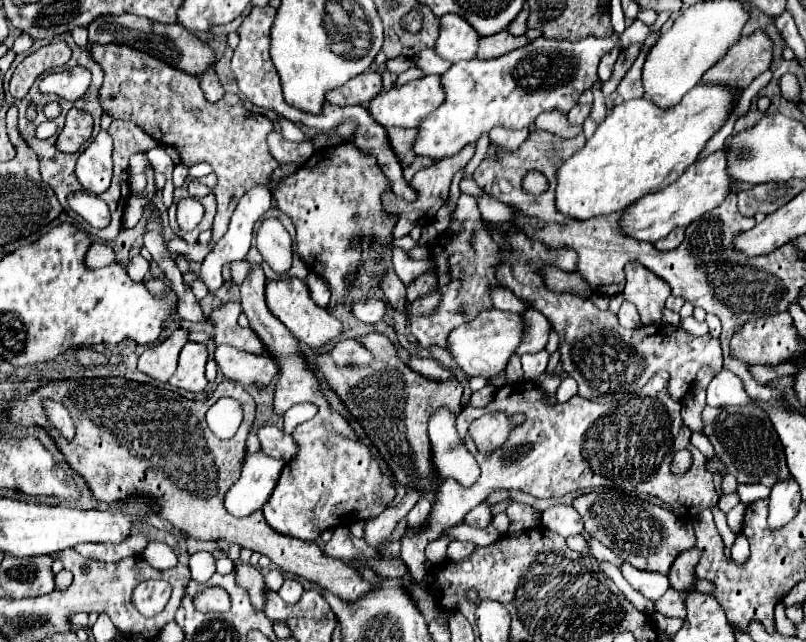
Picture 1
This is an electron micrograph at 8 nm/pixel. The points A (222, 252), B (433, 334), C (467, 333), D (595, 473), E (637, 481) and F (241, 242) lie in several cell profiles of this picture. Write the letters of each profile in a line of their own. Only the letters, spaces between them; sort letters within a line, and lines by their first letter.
A F
B
C
D E

